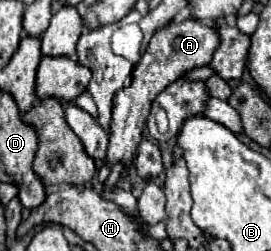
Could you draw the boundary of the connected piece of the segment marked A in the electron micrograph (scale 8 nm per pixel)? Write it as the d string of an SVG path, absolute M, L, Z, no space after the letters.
M184 19L182 23L168 23L166 27L158 29L134 67L132 81L114 95L114 109L112 109L112 123L110 123L110 145L108 145L108 161L124 161L126 165L132 163L136 147L142 139L142 131L146 127L146 117L150 113L150 105L158 93L162 93L170 83L180 79L184 73L192 71L194 67L204 67L210 63L220 39L212 27L202 25L196 19Z

